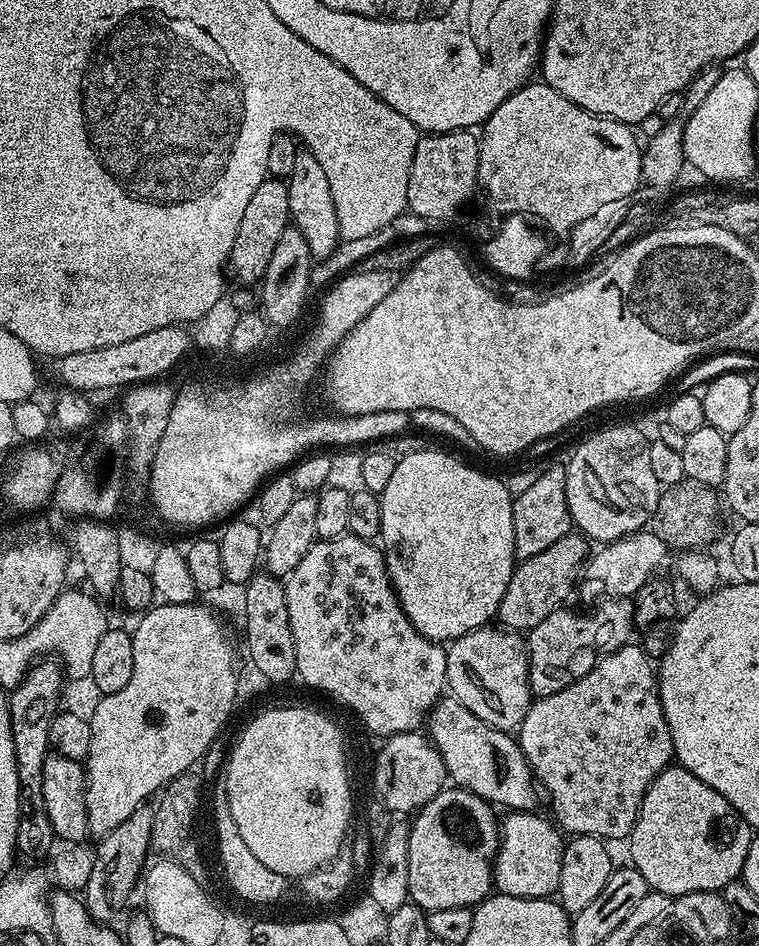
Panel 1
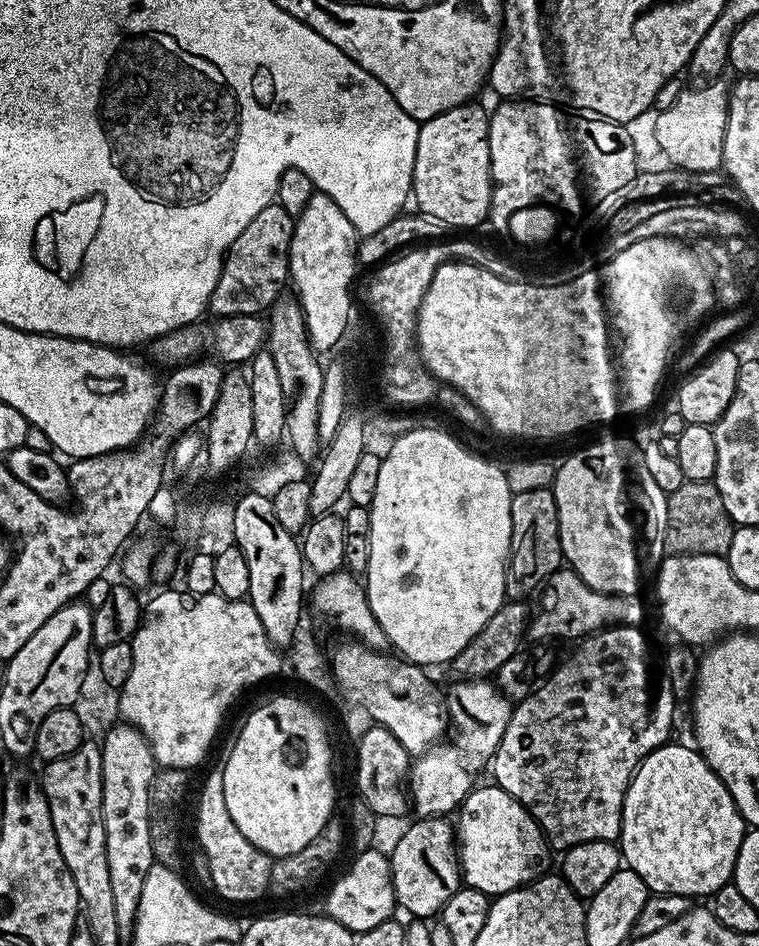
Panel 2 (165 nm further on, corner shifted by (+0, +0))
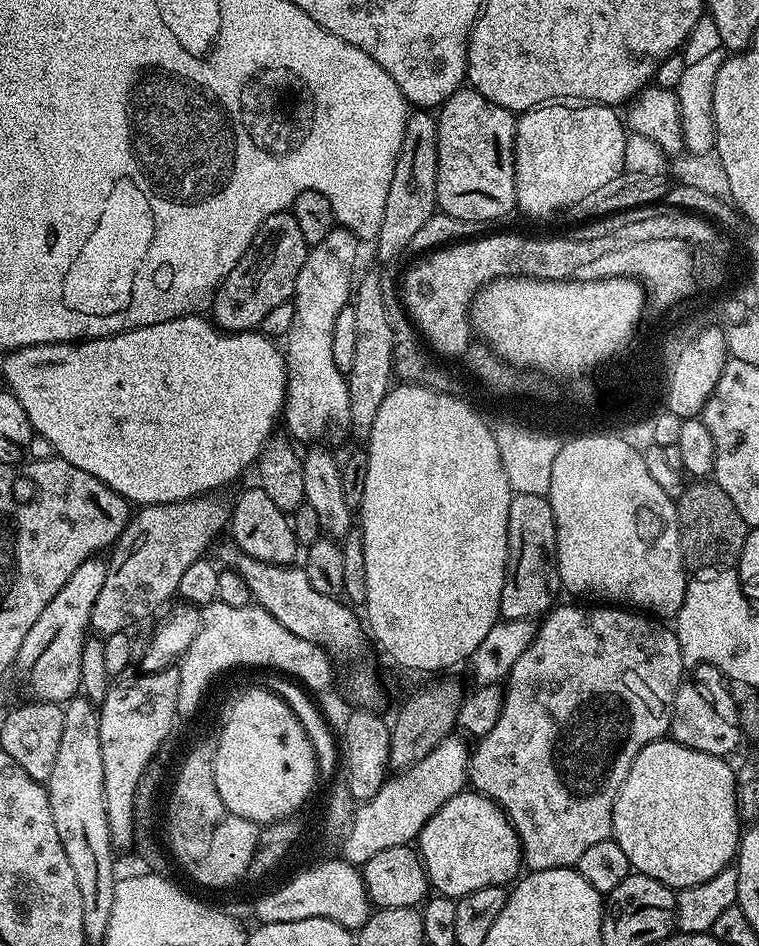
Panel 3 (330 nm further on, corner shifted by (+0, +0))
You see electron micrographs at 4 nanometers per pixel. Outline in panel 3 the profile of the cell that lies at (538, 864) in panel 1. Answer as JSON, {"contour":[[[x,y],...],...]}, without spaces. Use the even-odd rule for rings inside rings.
{"contour":[[[465,790],[460,792],[454,798],[450,798],[450,802],[446,802],[446,806],[442,806],[442,810],[438,810],[438,814],[434,814],[434,818],[430,818],[430,822],[426,822],[426,826],[422,826],[422,830],[418,837],[418,851],[420,853],[420,861],[424,864],[424,873],[428,876],[429,885],[431,885],[431,887],[442,896],[459,898],[466,894],[474,894],[474,890],[482,890],[486,886],[498,886],[499,888],[503,888],[511,885],[522,872],[520,839],[518,838],[518,834],[514,830],[512,823],[508,821],[508,815],[505,814],[505,812],[503,812],[502,809],[493,802],[493,800],[486,798],[482,793],[475,790]]]}

